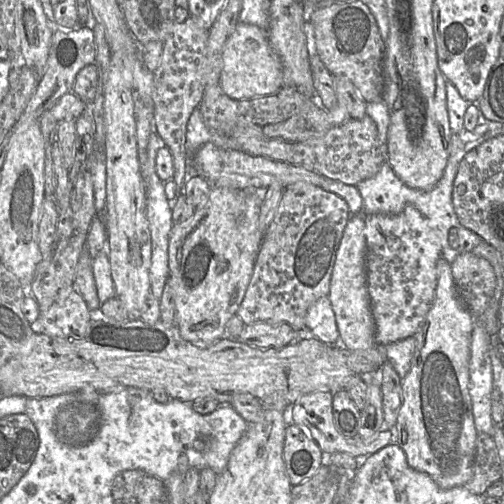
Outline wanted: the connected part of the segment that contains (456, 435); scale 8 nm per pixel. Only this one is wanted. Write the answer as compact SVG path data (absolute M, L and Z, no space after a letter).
M440 258L433 304L416 334L410 369L402 379L402 403L394 426L394 443L405 452L408 465L429 475L442 489L466 485L473 476L477 430L469 393L469 361L474 316L461 302L452 277L451 263Z

